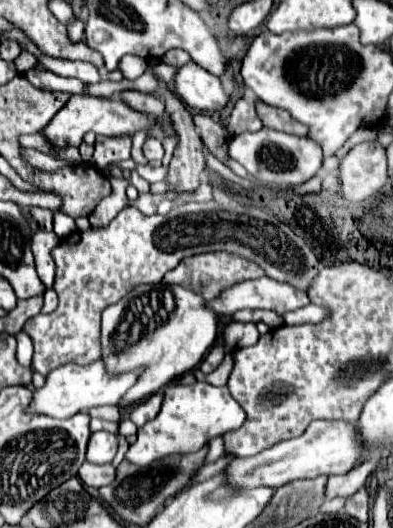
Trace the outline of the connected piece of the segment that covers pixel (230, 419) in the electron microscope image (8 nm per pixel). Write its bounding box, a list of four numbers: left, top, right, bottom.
[126,383,246,465]

